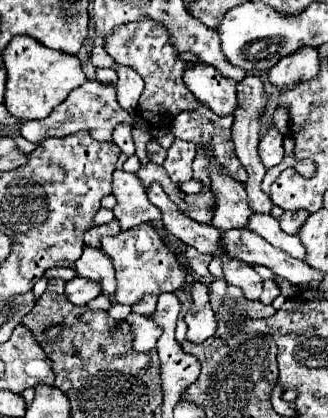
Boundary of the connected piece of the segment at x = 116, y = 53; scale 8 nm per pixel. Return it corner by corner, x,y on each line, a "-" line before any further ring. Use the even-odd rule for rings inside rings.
151,18
121,24
105,36
105,50
117,64
133,68
145,80
145,90
139,98
137,112
139,116
143,116
145,122
149,122
149,126
155,128
161,124
167,128
177,114
201,106
201,102
189,92
183,82
187,62
179,58
179,50
169,42
169,32
163,24

